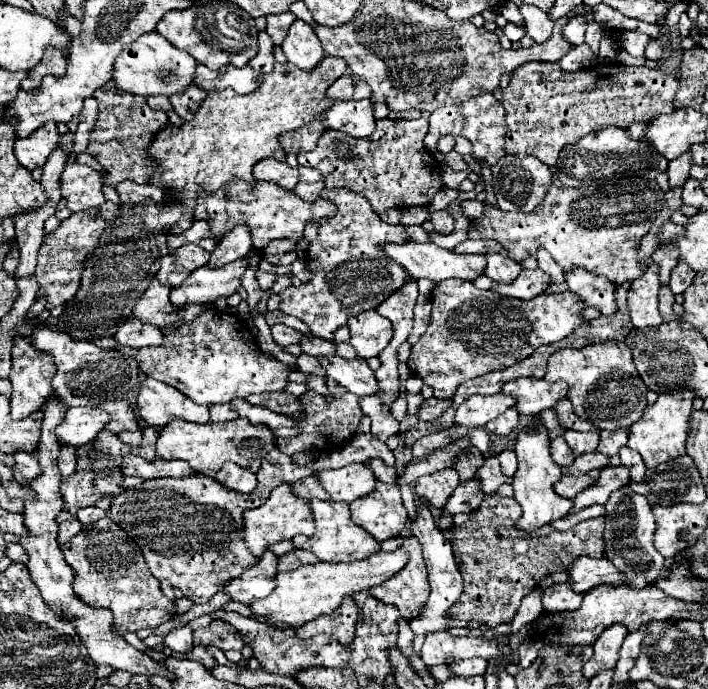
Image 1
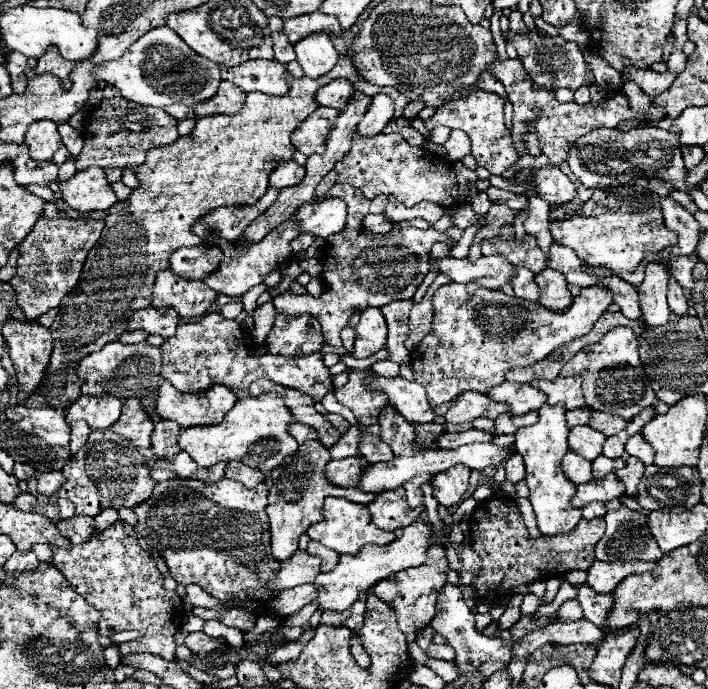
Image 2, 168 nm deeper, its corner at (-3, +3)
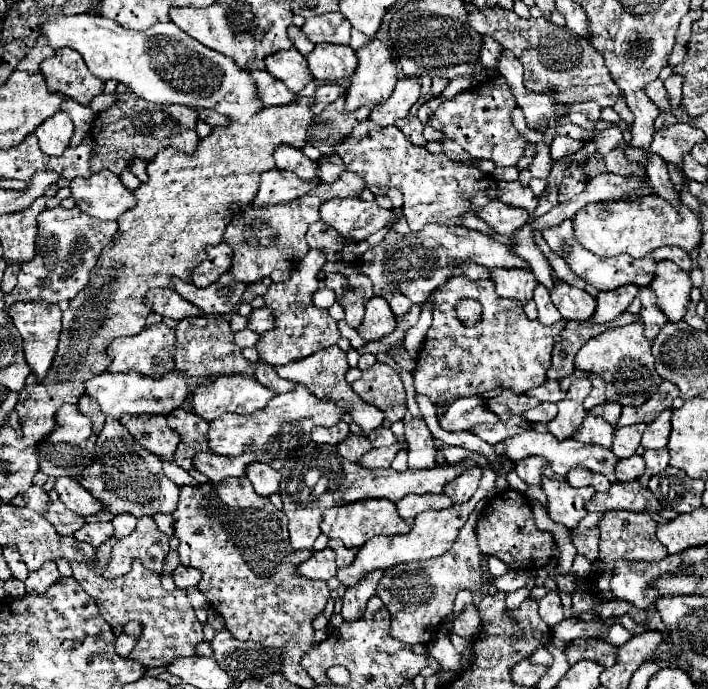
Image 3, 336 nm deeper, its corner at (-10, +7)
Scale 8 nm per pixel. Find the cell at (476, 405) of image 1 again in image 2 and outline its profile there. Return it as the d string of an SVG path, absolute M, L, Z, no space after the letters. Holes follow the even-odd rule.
M502 383L496 385L496 389L490 389L488 395L494 397L494 401L506 403L508 405L508 413L514 415L524 415L528 411L540 409L546 403L544 393L540 393L538 389L520 383Z

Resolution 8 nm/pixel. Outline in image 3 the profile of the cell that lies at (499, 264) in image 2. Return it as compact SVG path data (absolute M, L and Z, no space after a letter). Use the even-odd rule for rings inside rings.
M493 269L491 281L497 285L499 297L515 299L521 305L525 305L529 299L533 299L535 285L539 285L531 271L525 269Z

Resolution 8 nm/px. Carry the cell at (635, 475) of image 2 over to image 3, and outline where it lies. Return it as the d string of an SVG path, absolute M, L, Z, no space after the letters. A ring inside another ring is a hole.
M659 449L659 451L645 451L645 463L647 463L647 469L645 469L645 473L643 473L643 477L639 479L639 483L643 485L643 487L647 487L647 483L649 483L649 479L653 477L653 475L659 475L667 465L669 465L669 449Z

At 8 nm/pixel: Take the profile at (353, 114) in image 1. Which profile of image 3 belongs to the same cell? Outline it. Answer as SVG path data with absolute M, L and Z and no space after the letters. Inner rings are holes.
M403 77L395 85L395 93L379 105L375 105L371 113L371 121L377 125L393 125L397 119L403 119L409 115L409 109L417 103L421 97L421 81L415 77Z

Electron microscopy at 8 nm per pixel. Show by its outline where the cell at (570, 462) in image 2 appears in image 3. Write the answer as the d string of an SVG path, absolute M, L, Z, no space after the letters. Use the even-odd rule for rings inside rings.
M571 469L571 473L567 473L567 483L571 487L595 487L595 491L607 491L611 487L607 477L587 469Z

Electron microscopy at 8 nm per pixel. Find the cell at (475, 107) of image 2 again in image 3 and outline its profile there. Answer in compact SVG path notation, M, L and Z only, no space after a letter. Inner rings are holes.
M495 77L471 91L463 91L453 99L441 103L433 113L431 125L441 131L447 139L457 141L471 157L489 159L497 167L513 167L525 151L527 139L511 123L511 111L517 107L517 101L503 77Z

